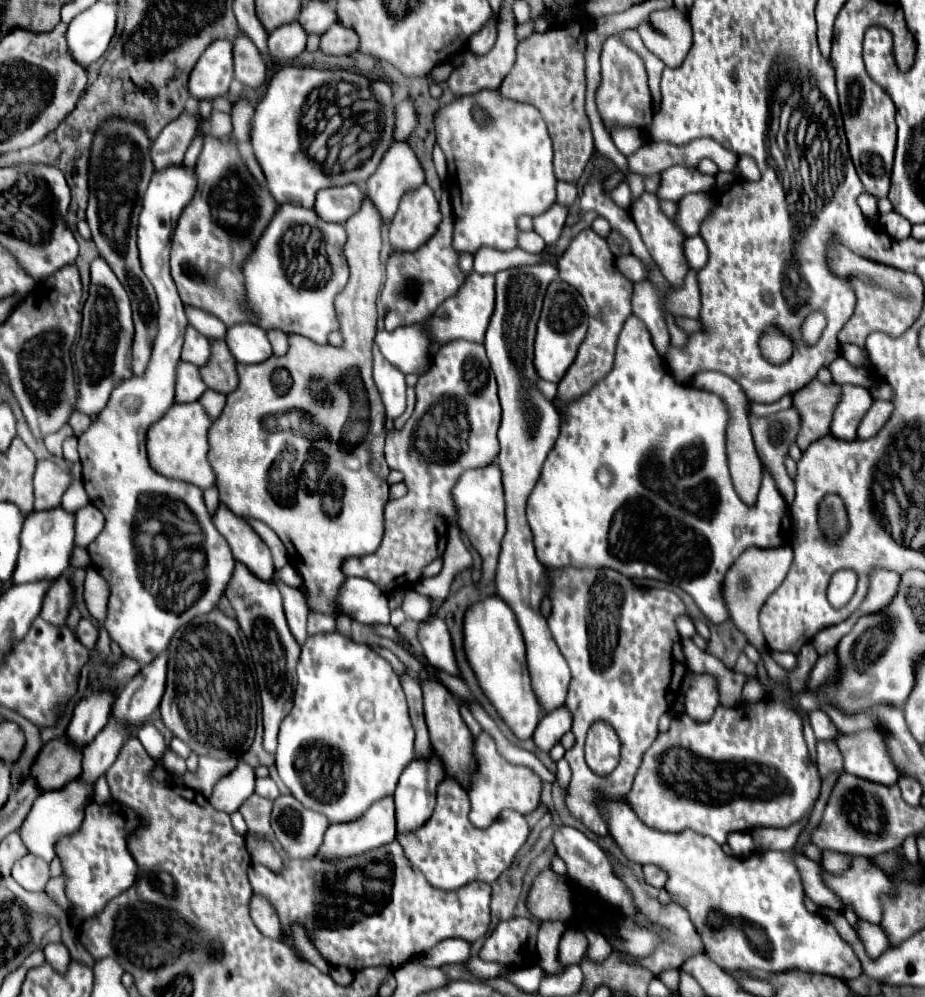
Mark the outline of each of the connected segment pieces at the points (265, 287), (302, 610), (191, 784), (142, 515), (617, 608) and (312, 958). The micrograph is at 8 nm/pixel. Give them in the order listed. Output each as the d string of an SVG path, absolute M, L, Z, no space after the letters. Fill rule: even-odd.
M280 204L276 216L268 224L266 232L258 240L252 256L244 262L246 296L250 312L258 316L258 326L264 330L278 328L290 334L302 334L318 344L328 342L328 334L338 330L334 312L334 298L348 282L348 262L342 252L346 244L346 230L342 224L324 222L314 210L296 204Z
M276 580L276 586L284 598L284 612L288 618L288 626L294 632L294 638L302 644L306 636L306 620L308 620L308 606L304 602L304 596L300 590L290 588L288 584L282 584L282 580Z
M200 756L200 766L198 766L196 774L194 772L186 772L182 778L174 776L172 780L178 786L186 786L186 788L202 792L208 798L212 786L216 784L216 780L220 780L224 774L228 774L236 764L238 764L238 760L234 760L234 758L218 760L218 758Z
M184 164L158 170L150 180L140 212L138 250L142 270L150 278L160 304L156 344L144 376L120 384L112 392L108 406L94 418L92 426L78 436L84 488L90 502L106 518L102 534L88 548L94 568L104 576L112 592L104 626L110 636L114 632L120 634L116 638L124 638L116 640L118 646L126 658L138 660L140 666L150 664L150 660L164 652L178 628L218 606L236 564L228 542L206 512L202 490L194 484L170 480L154 472L146 454L148 428L174 404L176 366L180 362L188 318L170 276L168 256L178 216L194 198L196 188L198 180L194 168L186 168ZM136 606L162 606L162 612L160 608L142 612L142 608Z
M558 568L548 570L550 590L548 598L552 602L552 614L548 618L548 628L566 658L570 670L572 670L572 686L566 698L566 708L574 714L574 726L572 732L576 736L576 744L566 752L566 760L572 768L572 778L566 794L566 804L570 812L586 824L594 834L606 836L606 820L598 816L598 808L594 808L594 792L602 792L602 796L618 798L626 796L632 788L632 780L640 768L642 754L658 736L658 720L664 712L670 710L672 702L676 700L676 694L681 691L688 666L685 661L682 639L676 628L676 618L688 614L684 602L666 588L648 588L640 590L634 582L630 582L620 572L614 572L610 568ZM622 676L630 676L630 682L624 684ZM594 722L606 722L618 732L618 740L622 746L620 764L616 770L608 776L596 776L586 760L584 760L584 738L588 728Z
M292 926L292 932L294 932L294 940L296 940L296 948L300 950L300 954L308 960L308 962L312 962L316 968L320 968L324 974L328 974L328 970L330 970L330 964L326 962L326 960L322 960L322 956L316 952L316 948L312 946L312 942L304 936L304 932L302 932L302 928L296 928L296 926Z

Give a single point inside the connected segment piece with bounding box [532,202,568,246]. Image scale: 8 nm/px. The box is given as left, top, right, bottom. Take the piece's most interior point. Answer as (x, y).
(549, 225)

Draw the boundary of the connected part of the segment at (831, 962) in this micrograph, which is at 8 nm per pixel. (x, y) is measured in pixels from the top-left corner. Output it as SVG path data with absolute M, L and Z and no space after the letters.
M600 800L598 802L604 816L608 818L608 828L624 856L636 864L656 864L668 872L666 892L672 902L680 904L688 910L692 924L698 928L698 934L704 944L704 954L714 960L724 972L752 972L762 970L770 974L802 970L802 972L818 972L838 976L842 980L852 980L860 972L860 962L852 948L838 936L834 926L824 920L820 914L812 914L804 906L804 892L798 868L792 858L794 852L756 852L748 858L732 858L726 856L714 840L700 836L692 830L682 834L660 832L648 828L640 818L632 812L626 800Z

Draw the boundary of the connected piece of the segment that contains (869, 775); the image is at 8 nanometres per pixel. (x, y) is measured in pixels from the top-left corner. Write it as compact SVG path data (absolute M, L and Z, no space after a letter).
M862 730L856 734L840 734L834 742L842 748L848 774L886 786L898 782L900 772L888 754L882 732Z

